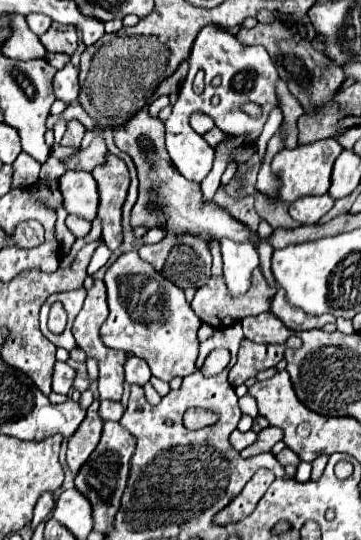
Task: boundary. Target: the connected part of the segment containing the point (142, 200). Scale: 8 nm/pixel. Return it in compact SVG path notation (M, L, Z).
M140 110L126 126L114 128L114 142L116 146L126 152L138 170L138 200L132 208L130 224L132 228L144 226L146 230L162 226L168 234L194 234L202 236L206 242L212 238L222 240L230 238L234 242L252 242L254 238L260 244L260 236L254 234L246 224L236 220L226 208L218 206L214 200L204 202L200 184L190 182L174 170L174 164L170 162L170 156L164 146L164 124L158 118L152 118L148 110Z

